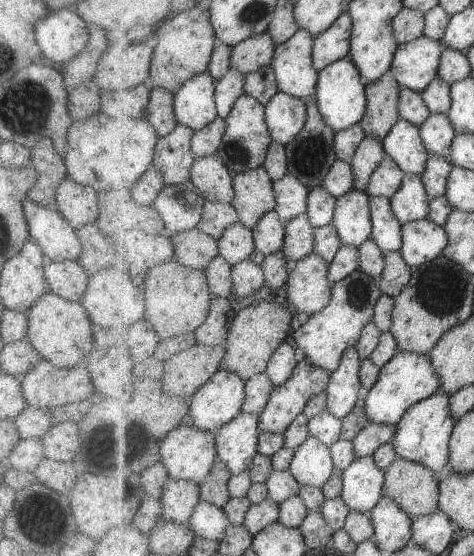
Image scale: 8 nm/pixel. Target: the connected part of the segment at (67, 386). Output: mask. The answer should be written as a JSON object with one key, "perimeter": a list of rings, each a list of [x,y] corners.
{"perimeter":[[[41,359],[19,381],[23,400],[35,408],[52,409],[93,394],[89,374],[83,366],[59,368]]]}

